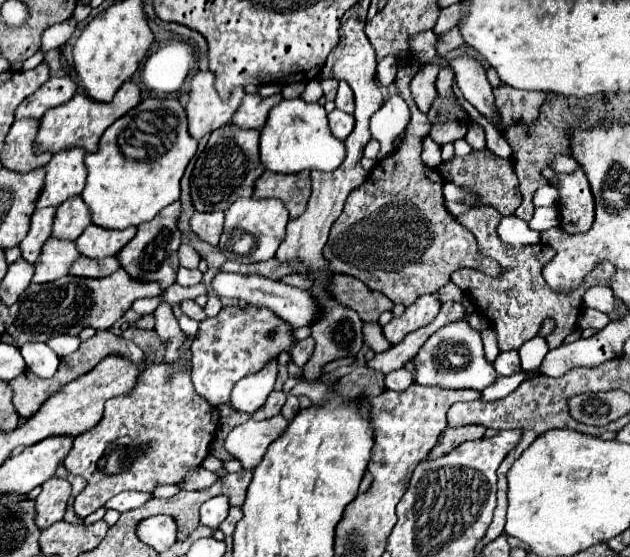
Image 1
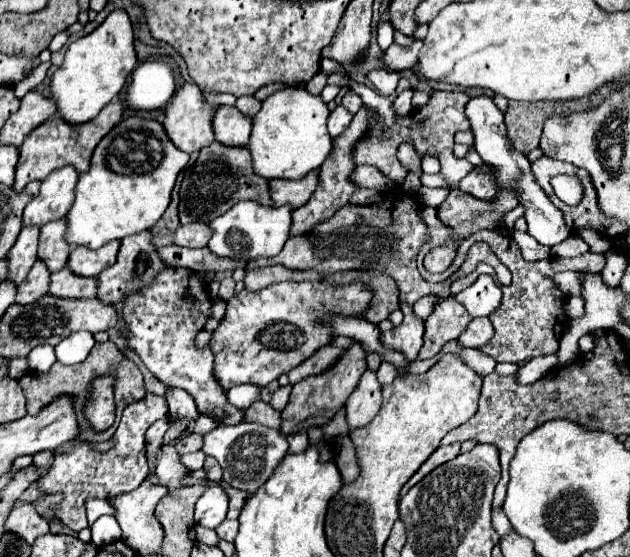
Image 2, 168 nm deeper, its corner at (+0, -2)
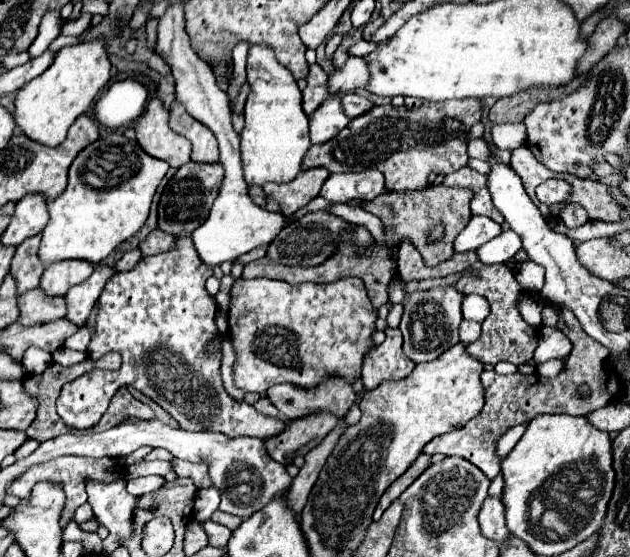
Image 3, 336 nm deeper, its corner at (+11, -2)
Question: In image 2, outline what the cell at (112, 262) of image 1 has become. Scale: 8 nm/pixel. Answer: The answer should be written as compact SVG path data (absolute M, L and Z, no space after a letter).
M68 268L52 274L50 294L64 298L94 298L96 296L96 278L80 278L72 274Z

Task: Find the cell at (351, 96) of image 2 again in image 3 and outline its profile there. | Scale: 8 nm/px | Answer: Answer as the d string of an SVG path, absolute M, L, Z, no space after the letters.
M353 92L345 94L345 96L341 98L341 104L343 104L343 110L345 110L345 114L347 114L349 118L357 118L357 116L361 116L361 114L365 114L365 112L369 112L369 110L373 108L373 102L369 102L369 100L363 98L363 96L357 96L357 94L353 94Z

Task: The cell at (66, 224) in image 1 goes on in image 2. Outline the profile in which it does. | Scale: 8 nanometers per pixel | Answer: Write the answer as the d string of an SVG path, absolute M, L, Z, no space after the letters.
M60 218L56 222L48 222L40 228L40 246L38 246L38 258L46 262L50 272L56 272L66 266L70 246L64 242L64 230L68 228L66 218Z

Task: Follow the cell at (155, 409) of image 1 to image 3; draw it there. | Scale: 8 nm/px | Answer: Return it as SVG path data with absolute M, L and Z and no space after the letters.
M63 456L57 458L57 460L49 460L49 462L43 462L43 464L37 464L37 466L31 466L25 474L21 474L21 478L17 478L17 482L13 482L7 490L7 494L13 494L17 498L29 498L31 494L31 488L41 482L41 480L53 480L53 482L59 482L67 494L67 504L65 504L65 510L63 510L63 518L61 518L61 524L67 526L67 522L73 518L73 512L77 506L81 506L83 502L87 502L87 492L85 492L85 480L91 478L91 480L99 480L99 482L111 482L111 480L117 480L121 478L123 474L123 468L117 464L117 458L103 457L99 459L90 459L76 456Z

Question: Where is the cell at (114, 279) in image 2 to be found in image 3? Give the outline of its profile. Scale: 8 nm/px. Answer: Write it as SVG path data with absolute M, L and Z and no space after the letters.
M97 266L97 270L85 282L69 288L69 292L65 294L65 302L67 302L65 318L69 318L75 326L83 326L87 322L87 316L93 310L105 282L113 274L115 274L115 270L111 266Z

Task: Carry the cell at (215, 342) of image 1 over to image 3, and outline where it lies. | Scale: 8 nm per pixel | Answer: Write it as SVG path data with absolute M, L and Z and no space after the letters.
M239 278L231 290L231 308L229 308L229 334L233 340L233 346L237 350L237 364L235 364L235 386L241 388L243 392L257 392L257 394L265 394L267 388L275 386L275 384L293 384L297 388L317 388L321 384L323 378L329 376L341 376L345 378L349 384L353 384L359 376L361 376L361 362L365 360L365 354L369 354L369 350L373 348L373 340L371 334L375 332L375 320L377 320L377 310L373 308L365 286L359 278L343 278L343 280L335 280L331 284L313 284L313 282L305 282L305 284L287 284L281 280L269 280L269 278L255 278L255 280L243 280Z

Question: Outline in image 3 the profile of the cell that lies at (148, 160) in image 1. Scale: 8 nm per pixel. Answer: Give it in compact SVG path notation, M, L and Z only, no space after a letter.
M115 134L89 144L69 168L69 184L61 196L47 202L49 222L41 232L39 256L43 264L59 260L85 260L97 264L123 240L131 238L147 220L153 194L169 164L145 154L137 144L115 142Z

